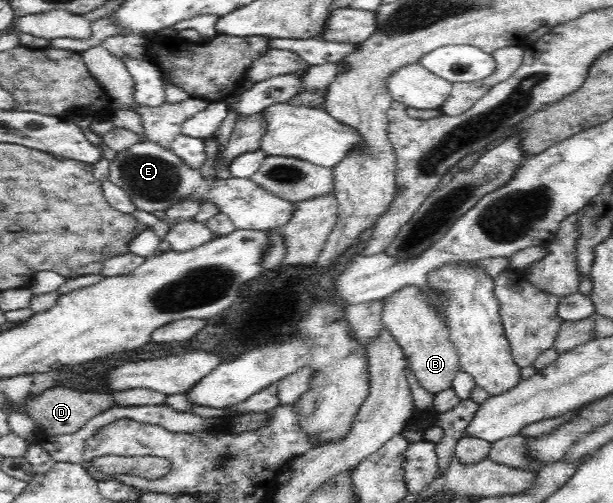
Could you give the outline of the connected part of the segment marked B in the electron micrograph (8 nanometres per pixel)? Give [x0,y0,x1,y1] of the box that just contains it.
[381,286,461,393]

